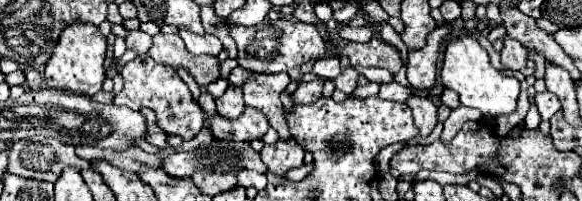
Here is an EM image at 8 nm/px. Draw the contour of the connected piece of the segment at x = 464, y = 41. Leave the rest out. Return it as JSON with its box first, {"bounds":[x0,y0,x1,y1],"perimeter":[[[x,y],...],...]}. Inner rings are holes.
{"bounds":[441,33,519,117],"perimeter":[[[471,33],[453,37],[447,43],[443,67],[441,67],[441,81],[447,89],[453,89],[455,93],[459,93],[461,103],[465,107],[479,109],[487,117],[507,115],[507,113],[513,113],[517,107],[519,81],[511,75],[503,75],[501,71],[497,71],[489,61],[489,53],[481,47],[479,39]]]}

